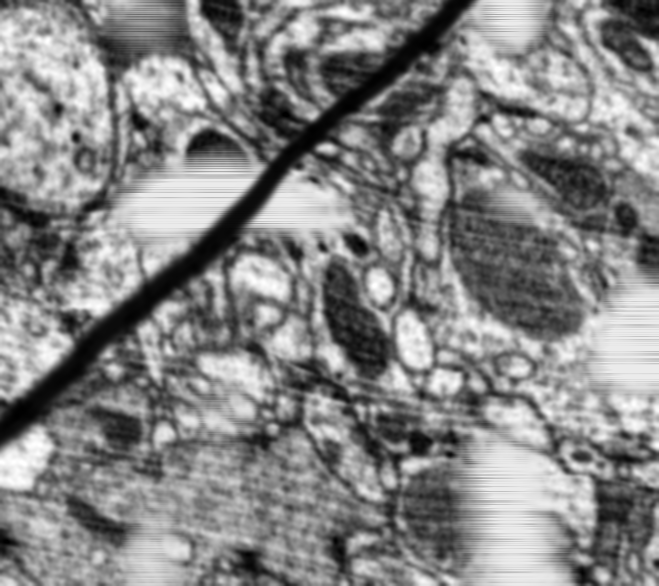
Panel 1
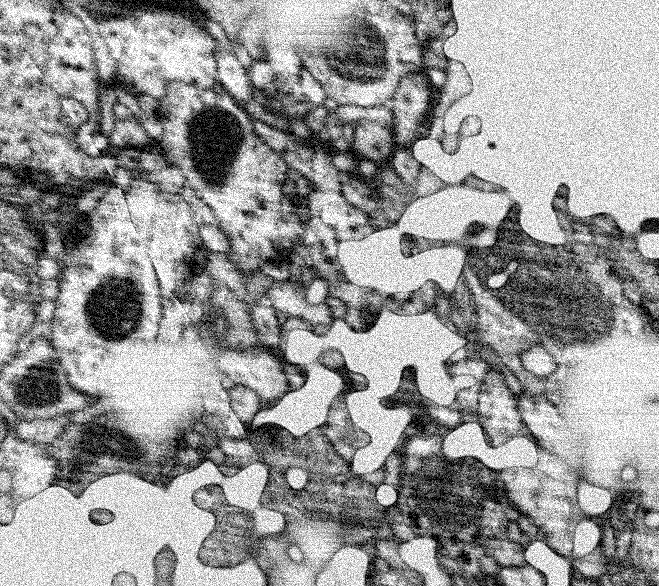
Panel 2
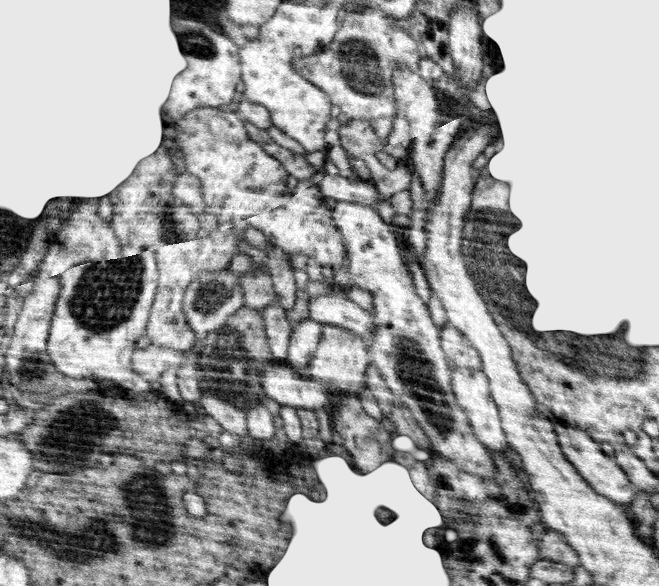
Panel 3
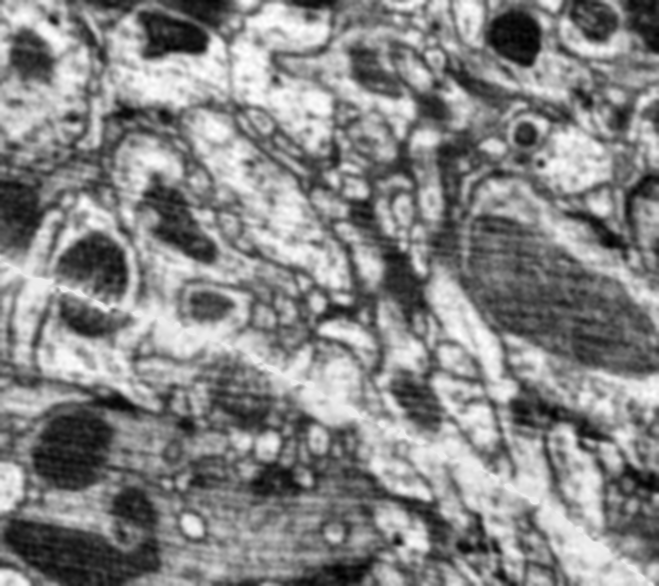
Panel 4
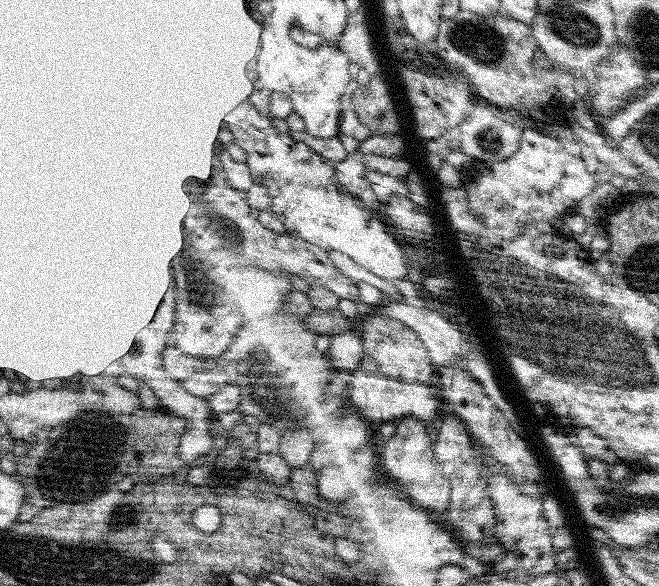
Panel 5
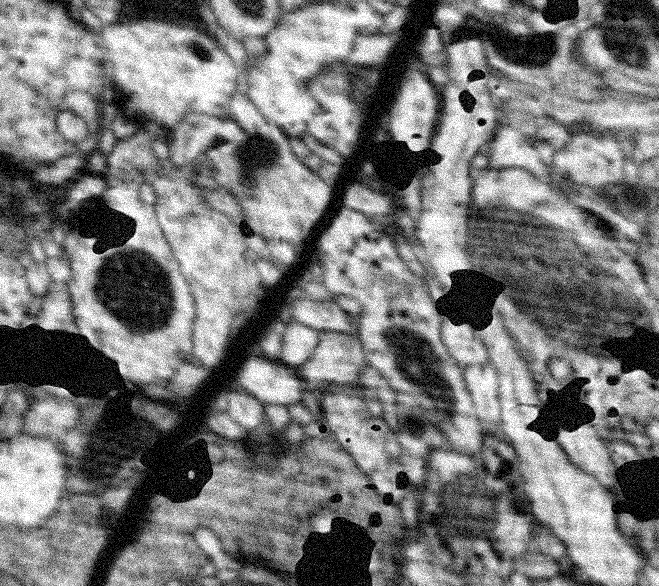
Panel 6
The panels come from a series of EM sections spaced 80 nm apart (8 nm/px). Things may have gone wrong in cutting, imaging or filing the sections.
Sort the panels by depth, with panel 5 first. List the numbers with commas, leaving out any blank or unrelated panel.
5, 4, 3, 6, 2, 1

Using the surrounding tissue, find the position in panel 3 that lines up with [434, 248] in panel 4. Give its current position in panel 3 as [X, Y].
[436, 237]

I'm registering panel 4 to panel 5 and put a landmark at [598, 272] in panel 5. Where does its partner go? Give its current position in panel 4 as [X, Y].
[632, 258]

